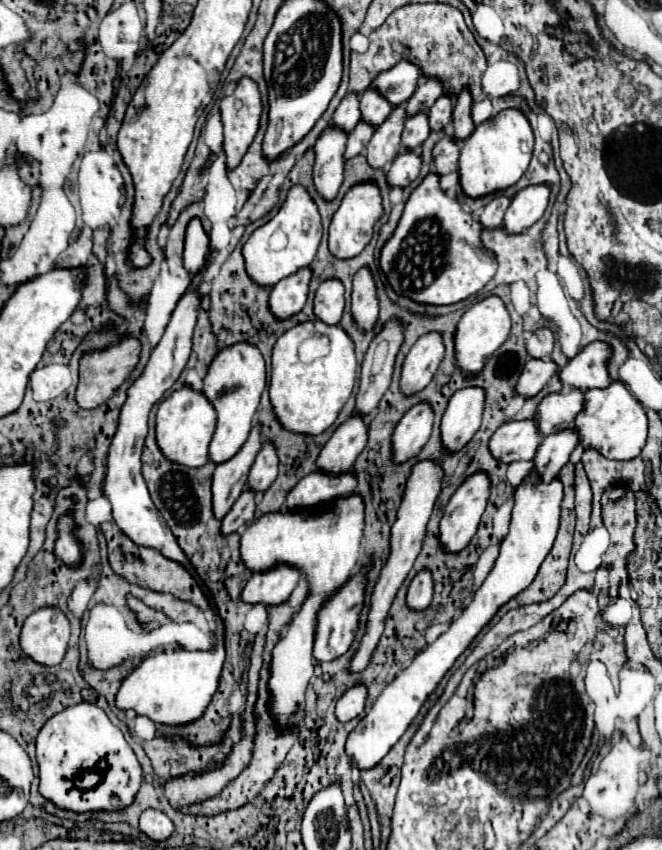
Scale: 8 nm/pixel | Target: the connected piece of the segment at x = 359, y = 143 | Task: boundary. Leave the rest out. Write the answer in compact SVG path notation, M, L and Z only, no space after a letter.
M360 121L354 131L348 133L348 143L346 143L346 151L344 151L344 159L354 159L356 155L360 155L364 151L364 147L368 145L370 137L374 135L374 129L370 125L366 125L364 121Z

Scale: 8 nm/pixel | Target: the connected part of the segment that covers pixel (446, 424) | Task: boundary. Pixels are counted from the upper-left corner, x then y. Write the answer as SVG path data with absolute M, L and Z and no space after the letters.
M478 387L460 389L450 397L440 423L442 445L450 453L458 453L460 449L464 449L466 443L480 429L482 409L484 409L484 391Z

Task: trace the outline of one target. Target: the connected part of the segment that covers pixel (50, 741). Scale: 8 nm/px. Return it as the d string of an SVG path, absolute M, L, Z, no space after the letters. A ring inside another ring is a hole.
M86 701L66 707L44 723L36 737L36 761L40 767L40 793L54 805L76 813L124 809L134 801L142 783L142 767L122 731L112 725L98 705ZM100 735L104 735L104 743L100 743Z

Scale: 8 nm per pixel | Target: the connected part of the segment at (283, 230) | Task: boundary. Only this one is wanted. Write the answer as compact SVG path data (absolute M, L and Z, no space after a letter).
M300 185L292 187L278 215L270 219L266 225L258 227L244 243L242 255L244 255L248 277L260 287L266 289L274 287L278 281L298 273L300 269L312 263L320 245L320 237L322 237L322 223L320 223L316 203L310 199L304 187Z

